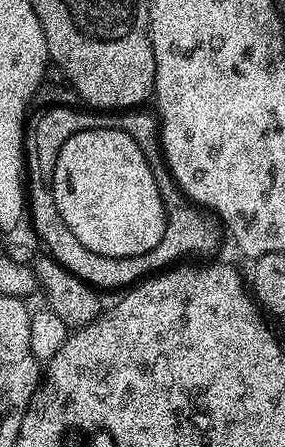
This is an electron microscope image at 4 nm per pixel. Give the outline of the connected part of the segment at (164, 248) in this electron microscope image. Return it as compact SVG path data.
M47 106L40 109L37 113L39 114L35 115L36 113L34 113L30 119L30 122L34 125L33 130L27 126L25 128L25 161L33 158L33 170L49 170L49 166L55 168L55 160L59 156L59 148L63 148L63 144L67 140L71 140L71 136L75 136L75 132L83 132L84 130L118 130L119 132L127 132L127 136L131 136L135 140L135 144L139 144L143 156L147 156L147 164L151 164L151 172L155 176L155 184L159 184L161 198L165 201L165 231L163 232L163 240L159 240L159 244L155 244L155 248L151 248L151 252L140 255L140 264L137 269L141 272L143 280L160 271L170 269L174 264L181 264L186 260L209 260L216 255L213 253L221 246L222 231L219 229L218 223L202 207L198 206L197 203L193 202L181 191L181 186L175 180L172 172L170 172L169 166L165 162L165 152L161 148L159 119L156 113L149 111L148 114L145 108L102 112L92 108L78 108L77 106Z

